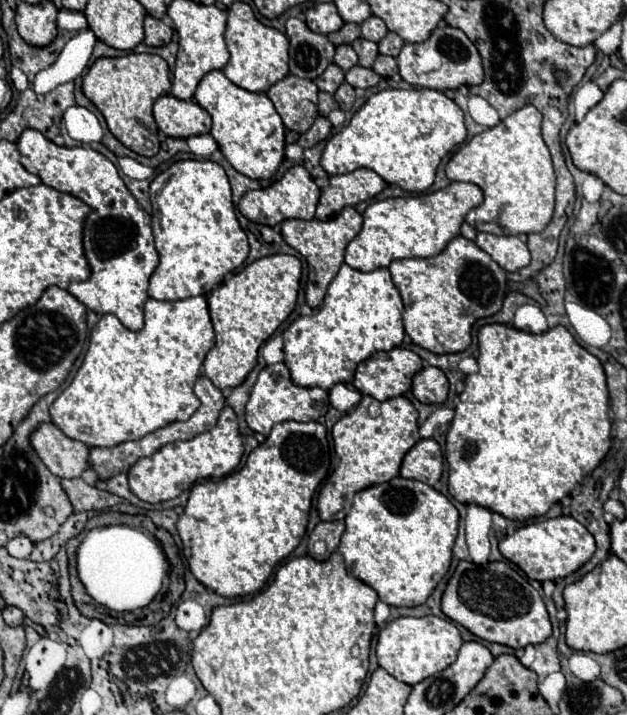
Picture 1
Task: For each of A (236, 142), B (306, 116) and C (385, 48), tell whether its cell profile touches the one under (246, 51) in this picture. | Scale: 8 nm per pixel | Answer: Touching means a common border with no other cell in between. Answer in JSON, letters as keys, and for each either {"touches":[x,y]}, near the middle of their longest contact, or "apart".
{"A":{"touches":[240,86]},"B":{"touches":[276,81]},"C":"apart"}

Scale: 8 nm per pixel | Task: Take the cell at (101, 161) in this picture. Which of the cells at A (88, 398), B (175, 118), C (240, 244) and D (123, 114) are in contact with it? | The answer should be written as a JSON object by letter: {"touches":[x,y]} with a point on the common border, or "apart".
{"A":{"touches":[122,323]},"B":"apart","C":{"touches":[156,252]},"D":"apart"}

